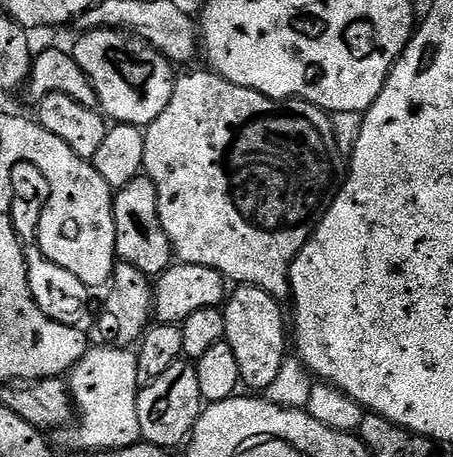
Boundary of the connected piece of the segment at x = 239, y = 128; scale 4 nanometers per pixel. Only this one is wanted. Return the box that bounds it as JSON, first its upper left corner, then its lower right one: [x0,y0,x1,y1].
[143,69,343,300]

